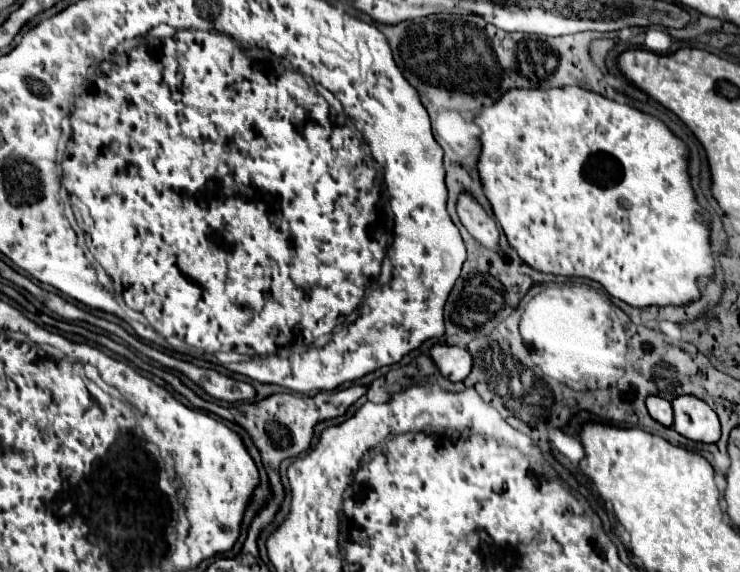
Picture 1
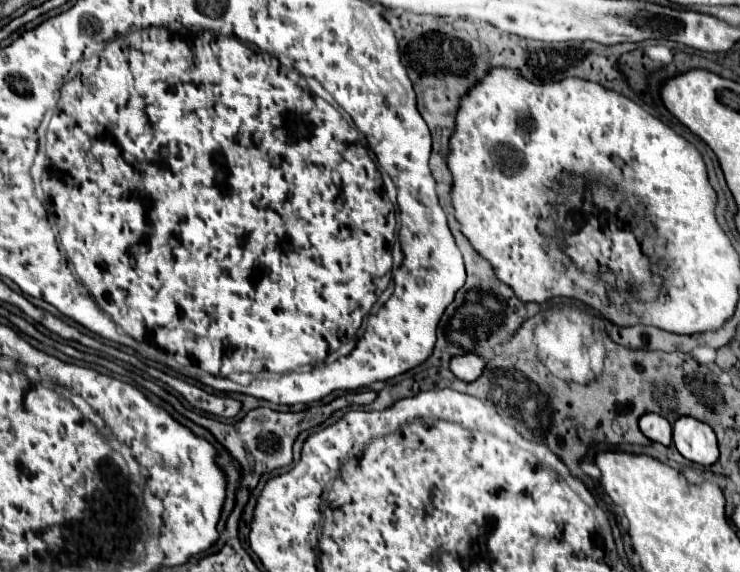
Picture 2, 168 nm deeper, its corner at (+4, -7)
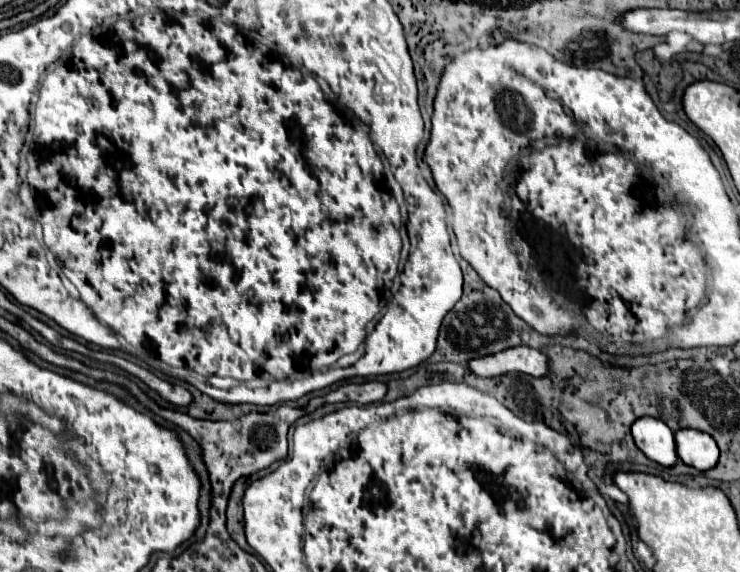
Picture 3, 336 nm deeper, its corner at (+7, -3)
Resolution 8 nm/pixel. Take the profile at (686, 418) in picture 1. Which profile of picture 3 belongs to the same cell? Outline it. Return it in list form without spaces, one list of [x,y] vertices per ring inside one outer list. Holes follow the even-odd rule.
[[[678,429],[674,433],[676,453],[686,463],[696,467],[698,471],[712,469],[718,461],[718,445],[700,429]]]

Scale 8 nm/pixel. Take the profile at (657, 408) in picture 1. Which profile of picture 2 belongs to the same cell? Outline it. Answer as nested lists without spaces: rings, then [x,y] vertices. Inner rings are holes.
[[[645,413],[645,417],[639,419],[639,429],[647,439],[665,447],[671,445],[671,423],[663,417],[657,417],[655,413]]]

